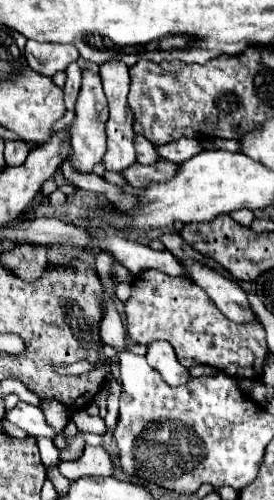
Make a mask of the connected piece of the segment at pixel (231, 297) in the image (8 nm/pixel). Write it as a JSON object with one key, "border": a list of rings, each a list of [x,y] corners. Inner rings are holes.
{"border":[[[183,261],[183,265],[189,269],[191,279],[209,293],[211,301],[217,305],[217,309],[235,323],[255,323],[257,317],[251,311],[251,305],[247,301],[245,291],[231,279],[219,275],[217,271],[199,265],[197,261]]]}

